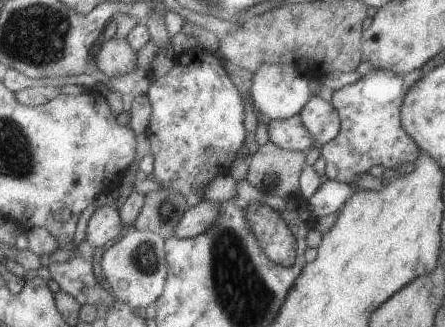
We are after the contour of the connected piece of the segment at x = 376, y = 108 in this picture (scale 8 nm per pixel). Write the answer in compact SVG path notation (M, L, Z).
M420 69L411 70L407 74L393 74L389 70L374 70L359 78L355 84L349 84L333 92L330 104L336 110L340 121L339 133L329 143L321 145L320 169L328 180L352 184L355 188L354 176L368 172L373 165L382 166L387 174L404 162L414 162L419 154L415 142L405 134L400 124L401 104L407 90L423 76Z

